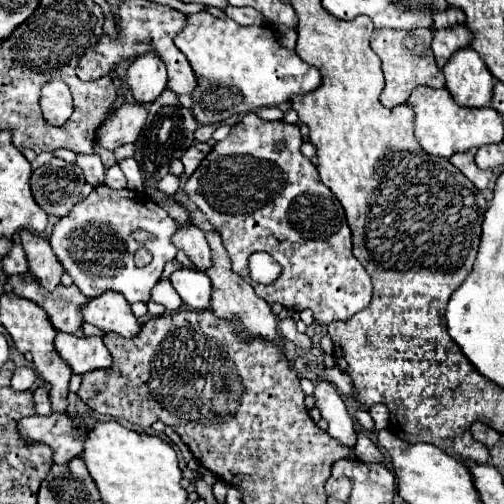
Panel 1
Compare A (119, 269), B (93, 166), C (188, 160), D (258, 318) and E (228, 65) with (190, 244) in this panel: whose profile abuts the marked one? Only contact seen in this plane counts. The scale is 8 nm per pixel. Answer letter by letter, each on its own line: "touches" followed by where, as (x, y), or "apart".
A: touches (171, 239)
B: apart
C: apart
D: touches (210, 252)
E: apart

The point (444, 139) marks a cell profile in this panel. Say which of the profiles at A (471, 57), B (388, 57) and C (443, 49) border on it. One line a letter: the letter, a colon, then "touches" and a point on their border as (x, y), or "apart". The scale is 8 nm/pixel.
A: touches (463, 105)
B: touches (424, 85)
C: apart

